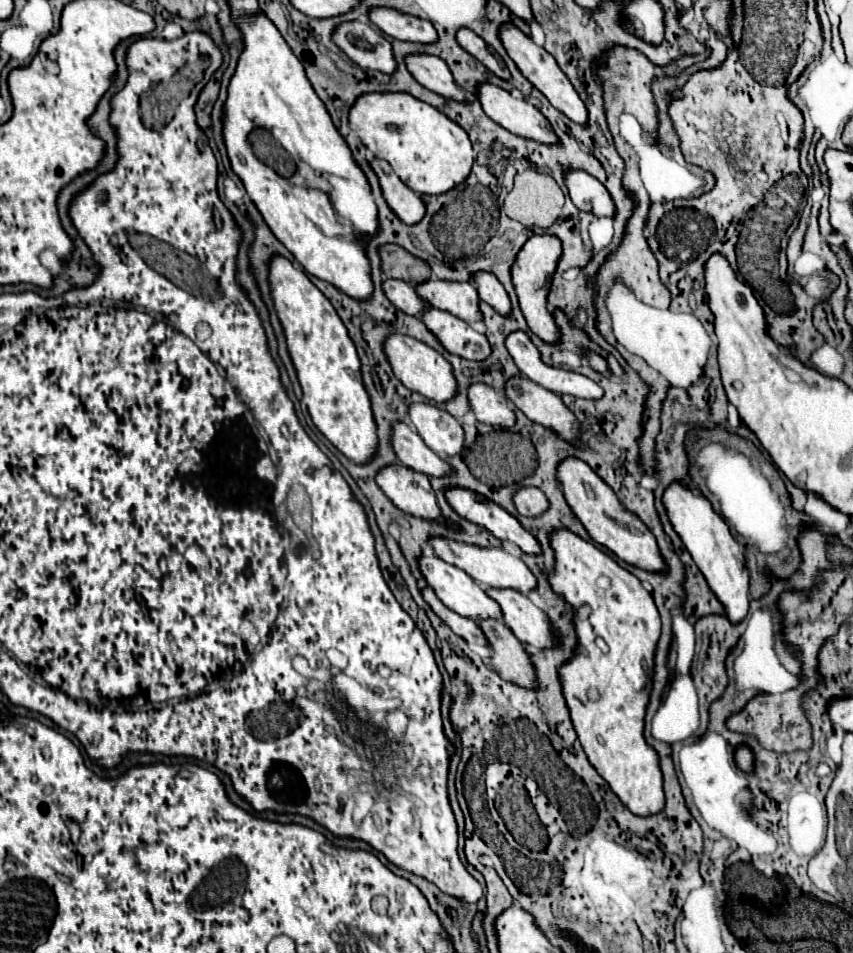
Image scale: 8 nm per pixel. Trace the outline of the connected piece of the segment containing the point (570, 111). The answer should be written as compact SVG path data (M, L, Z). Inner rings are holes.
M504 25L500 29L500 39L508 51L508 55L514 59L516 67L522 71L522 75L538 89L546 95L546 99L558 109L562 111L568 119L572 119L574 123L588 127L588 109L584 105L584 101L580 99L580 95L576 93L576 89L572 87L572 83L568 81L568 77L564 75L564 71L558 67L558 63L554 61L554 57L550 53L546 53L542 47L538 47L532 39L528 39L520 29L516 29L514 25Z

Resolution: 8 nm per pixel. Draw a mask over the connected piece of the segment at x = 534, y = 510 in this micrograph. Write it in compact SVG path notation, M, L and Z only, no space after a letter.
M536 487L520 489L514 497L514 505L520 511L520 515L524 515L524 517L540 517L550 507L548 497Z

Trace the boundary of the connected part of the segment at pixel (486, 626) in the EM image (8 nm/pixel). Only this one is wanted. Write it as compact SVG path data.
M480 621L484 635L492 641L492 665L498 675L506 681L512 681L526 689L538 689L538 679L534 665L530 661L530 653L516 639L512 629L504 621Z

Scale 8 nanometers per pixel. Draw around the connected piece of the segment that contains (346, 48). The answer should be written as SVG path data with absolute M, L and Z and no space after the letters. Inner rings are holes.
M366 21L340 23L334 31L334 41L362 69L392 75L398 67L390 41Z

